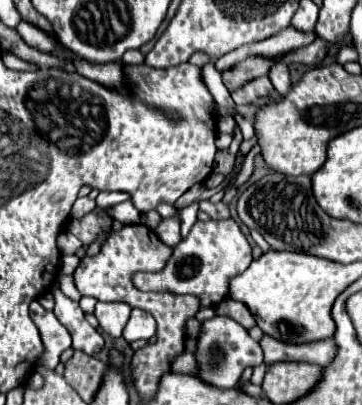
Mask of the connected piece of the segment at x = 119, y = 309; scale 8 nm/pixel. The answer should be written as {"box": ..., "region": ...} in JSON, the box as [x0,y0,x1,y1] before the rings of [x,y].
{"box":[95,303,131,339],"region":[[[97,303],[95,305],[95,317],[105,333],[109,333],[113,339],[123,335],[123,327],[129,321],[131,307],[127,303]]]}

